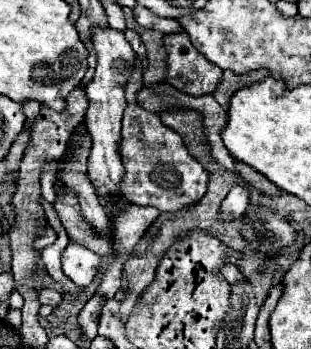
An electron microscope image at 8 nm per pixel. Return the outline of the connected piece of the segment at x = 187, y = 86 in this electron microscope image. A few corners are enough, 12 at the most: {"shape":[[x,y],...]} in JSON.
{"shape":[[186,32],[166,36],[166,82],[192,96],[212,94],[222,68]]}

